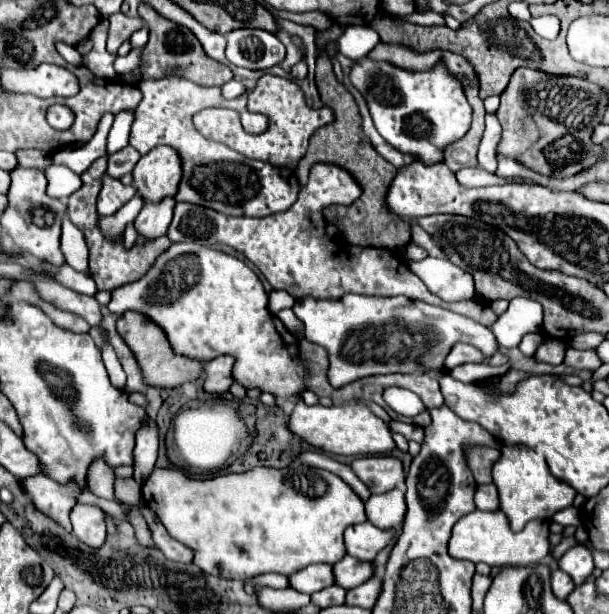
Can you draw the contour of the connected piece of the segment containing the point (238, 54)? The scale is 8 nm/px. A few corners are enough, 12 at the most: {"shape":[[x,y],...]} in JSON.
{"shape":[[266,30],[226,34],[226,58],[242,68],[268,70],[286,56]]}

